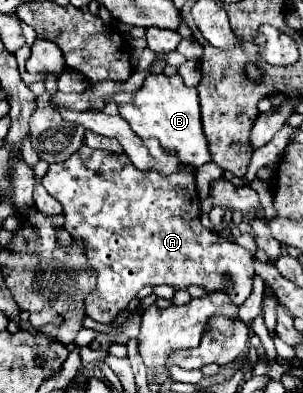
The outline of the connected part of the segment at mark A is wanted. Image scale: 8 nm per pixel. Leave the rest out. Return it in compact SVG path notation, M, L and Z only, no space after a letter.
M81 146L69 160L65 162L59 162L59 164L51 164L45 178L43 178L43 186L45 190L57 200L61 202L63 206L63 216L65 216L65 222L63 226L67 228L67 232L73 236L75 242L81 242L85 246L85 256L87 256L87 262L89 262L89 268L95 272L97 276L97 284L93 288L93 292L89 296L85 296L85 314L89 318L93 318L95 322L101 322L101 324L107 324L111 322L127 304L131 298L137 296L137 292L143 288L143 286L159 286L159 284L167 284L167 286L173 286L175 290L185 290L189 288L191 284L197 284L205 290L223 290L227 292L227 296L231 298L231 302L235 306L241 306L251 290L253 290L253 276L255 276L255 270L253 270L253 256L249 250L241 248L239 244L235 242L229 242L229 240L223 240L219 234L207 230L203 224L201 224L201 208L199 208L199 196L197 196L197 188L195 188L195 166L187 166L183 164L183 168L179 168L175 174L159 174L157 170L137 170L131 160L127 158L127 154L107 154L107 150L93 150L89 146Z

